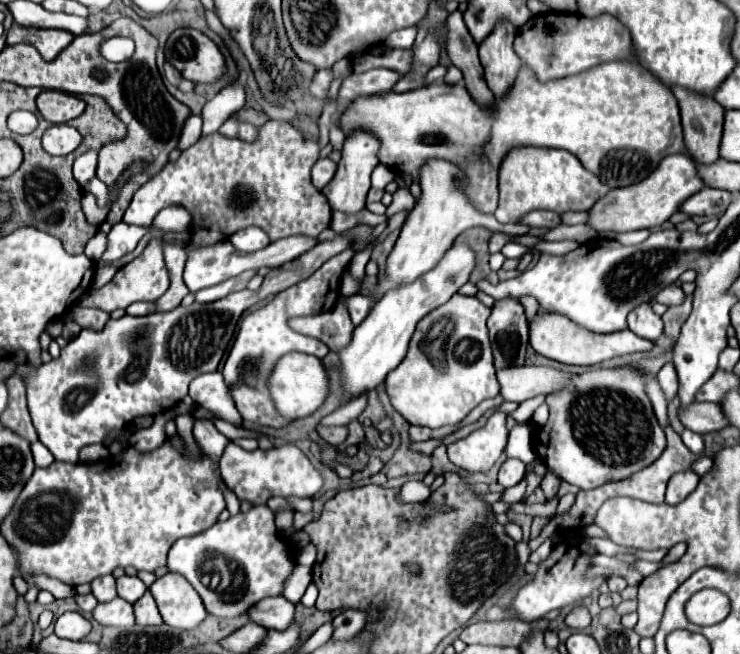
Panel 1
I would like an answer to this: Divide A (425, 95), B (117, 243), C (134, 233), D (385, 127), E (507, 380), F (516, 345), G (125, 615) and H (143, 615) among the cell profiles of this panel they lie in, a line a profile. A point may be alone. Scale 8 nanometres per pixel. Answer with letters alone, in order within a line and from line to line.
A D
B C
E
F
G
H

